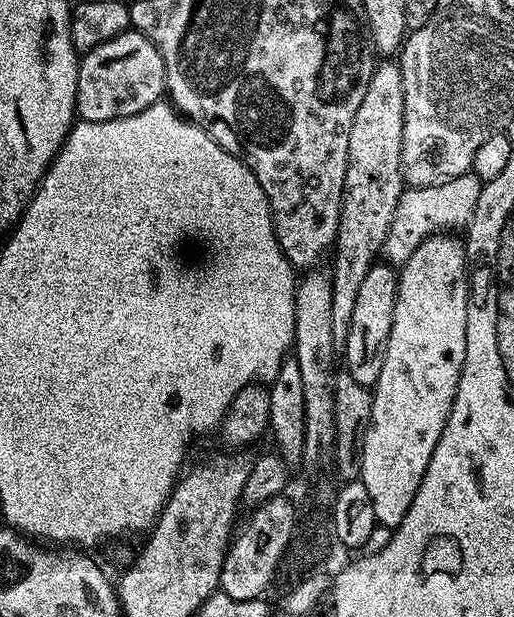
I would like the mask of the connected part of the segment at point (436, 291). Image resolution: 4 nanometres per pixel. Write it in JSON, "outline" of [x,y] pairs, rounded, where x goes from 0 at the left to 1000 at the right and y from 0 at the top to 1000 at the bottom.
{"outline":[[[877,379],[835,384],[774,436],[776,462],[772,489],[765,502],[765,535],[757,535],[757,554],[749,561],[749,593],[741,593],[741,613],[726,630],[726,671],[722,689],[706,712],[706,747],[698,763],[710,794],[726,812],[732,849],[767,857],[788,840],[788,827],[804,820],[804,801],[827,775],[827,755],[842,742],[842,729],[866,697],[881,645],[889,639],[889,619],[905,587],[905,535],[909,533],[909,485],[916,475],[909,439],[909,405],[899,387],[883,389]]]}

